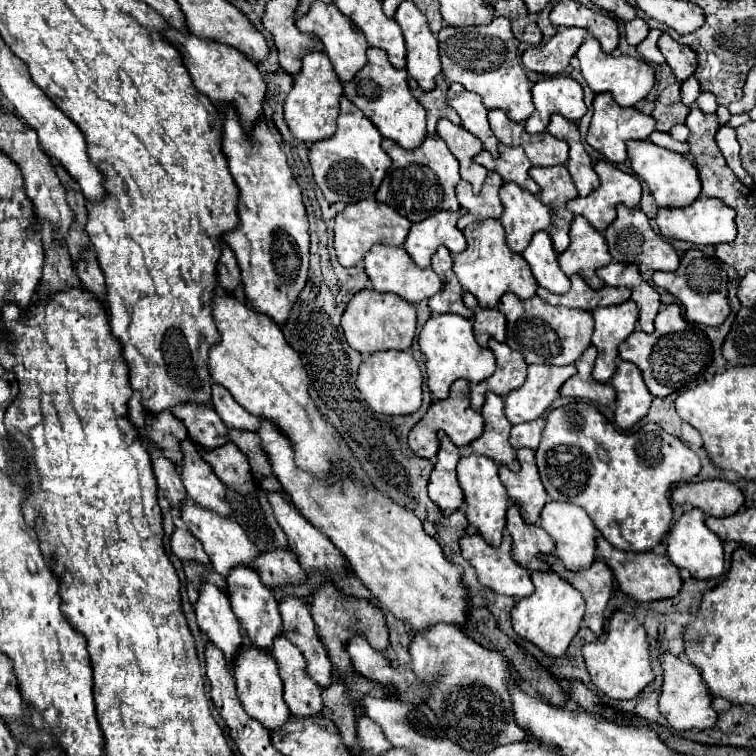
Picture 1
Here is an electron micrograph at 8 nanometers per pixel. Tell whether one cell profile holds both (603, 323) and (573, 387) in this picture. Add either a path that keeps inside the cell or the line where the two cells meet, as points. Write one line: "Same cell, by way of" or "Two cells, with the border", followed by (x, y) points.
Two cells, with the border (591, 345), (594, 345), (598, 349), (598, 357), (596, 358), (595, 366), (592, 372), (594, 380), (603, 383), (610, 381)

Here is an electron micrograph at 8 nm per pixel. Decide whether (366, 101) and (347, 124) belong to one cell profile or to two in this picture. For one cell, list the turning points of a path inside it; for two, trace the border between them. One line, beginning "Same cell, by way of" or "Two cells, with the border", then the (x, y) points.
Two cells, with the border (343, 95), (370, 119), (370, 122), (378, 128), (383, 139)

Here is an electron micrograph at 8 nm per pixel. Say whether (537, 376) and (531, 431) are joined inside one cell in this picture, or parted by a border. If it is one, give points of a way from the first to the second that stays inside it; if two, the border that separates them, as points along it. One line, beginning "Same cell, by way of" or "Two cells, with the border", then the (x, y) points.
Two cells, with the border (513, 425), (523, 424), (526, 422), (533, 422), (534, 420), (544, 418)

